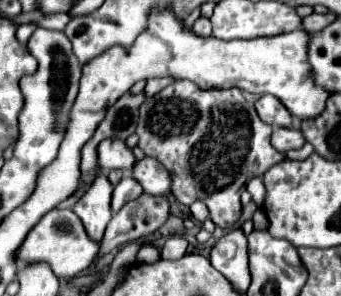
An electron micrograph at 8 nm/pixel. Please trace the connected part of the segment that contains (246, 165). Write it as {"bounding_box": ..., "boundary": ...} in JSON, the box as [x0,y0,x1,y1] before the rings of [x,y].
{"bounding_box":[137,81,285,229],"boundary":[[[175,81],[173,85],[159,91],[161,95],[149,97],[141,105],[141,117],[137,125],[139,135],[139,147],[145,151],[145,155],[155,157],[159,163],[165,165],[165,169],[171,173],[171,193],[177,201],[183,205],[191,205],[193,201],[207,203],[211,221],[217,227],[229,229],[233,227],[241,217],[241,193],[245,191],[249,179],[263,175],[269,171],[275,163],[285,161],[285,155],[275,151],[269,143],[271,139],[271,125],[263,123],[253,107],[245,99],[245,95],[239,89],[219,89],[219,91],[205,91],[199,89],[191,81]]]}

